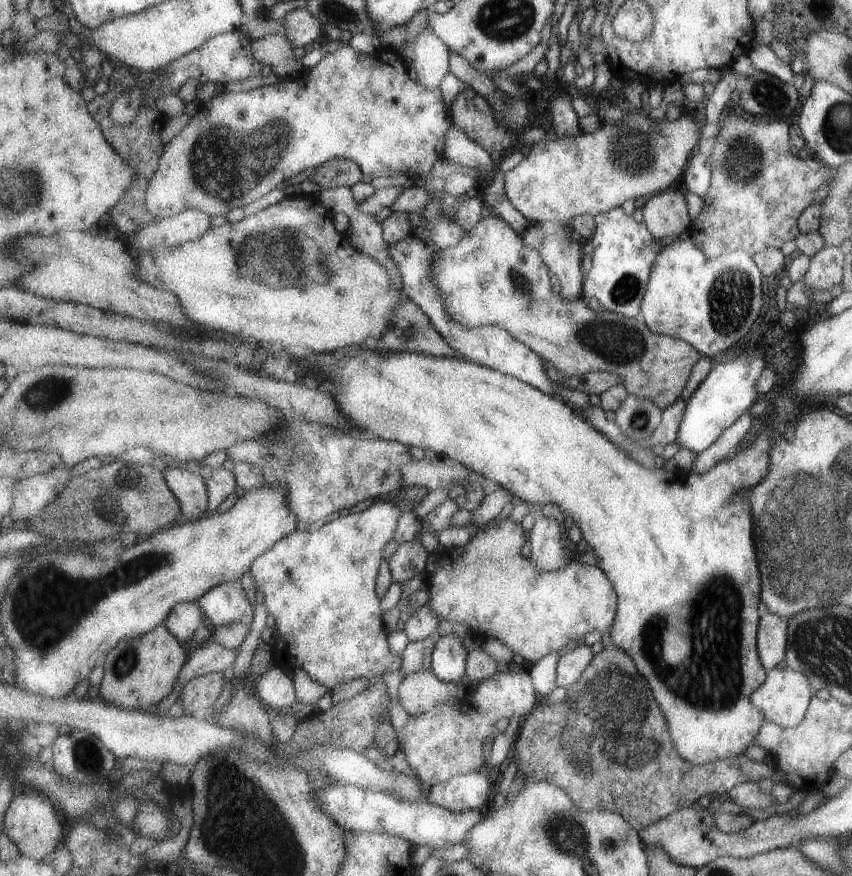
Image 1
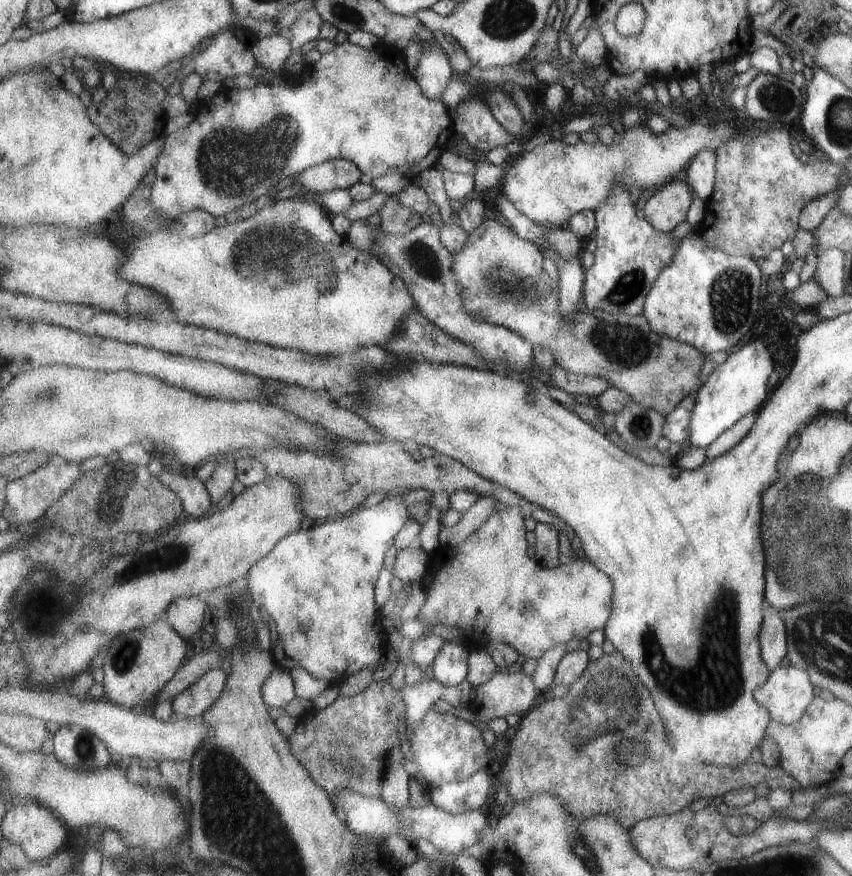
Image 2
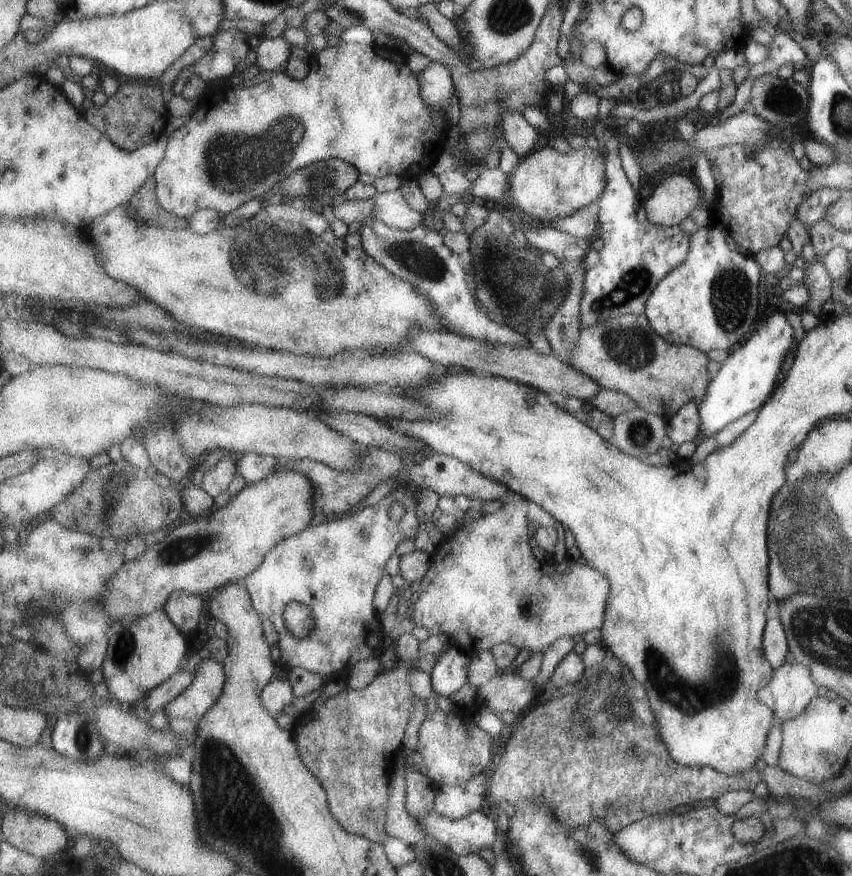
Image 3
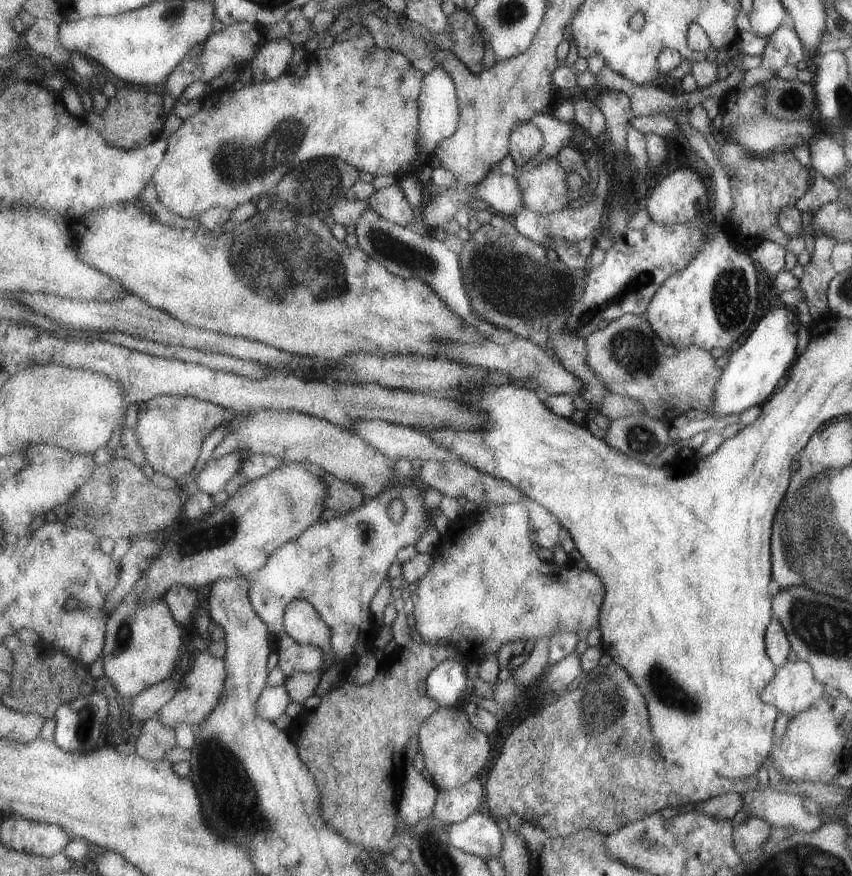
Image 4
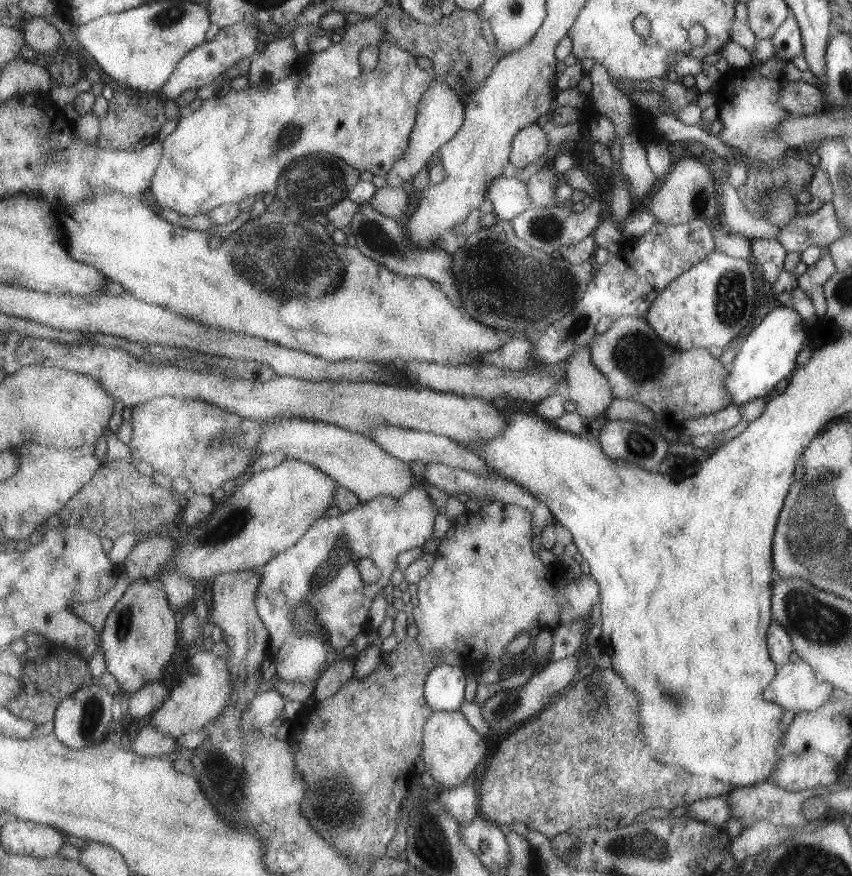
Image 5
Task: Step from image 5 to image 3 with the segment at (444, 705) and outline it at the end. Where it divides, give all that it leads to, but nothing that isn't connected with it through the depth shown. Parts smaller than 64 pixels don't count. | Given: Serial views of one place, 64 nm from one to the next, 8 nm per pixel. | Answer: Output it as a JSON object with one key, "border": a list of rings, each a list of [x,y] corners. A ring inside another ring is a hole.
{"border":[[[453,644],[445,654],[441,654],[431,676],[433,694],[443,696],[447,702],[469,684],[471,654],[465,654],[457,644]]]}

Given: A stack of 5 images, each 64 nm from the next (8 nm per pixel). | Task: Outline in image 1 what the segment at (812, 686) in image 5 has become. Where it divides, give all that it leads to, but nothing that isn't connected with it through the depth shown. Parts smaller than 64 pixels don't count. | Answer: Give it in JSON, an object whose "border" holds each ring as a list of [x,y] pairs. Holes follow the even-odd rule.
{"border":[[[783,666],[771,670],[749,700],[765,714],[767,722],[793,728],[803,720],[813,694],[805,674]]]}

